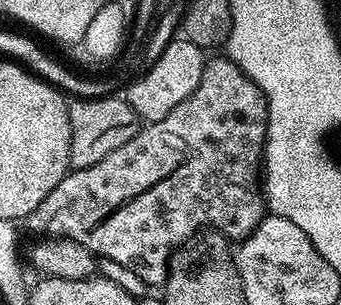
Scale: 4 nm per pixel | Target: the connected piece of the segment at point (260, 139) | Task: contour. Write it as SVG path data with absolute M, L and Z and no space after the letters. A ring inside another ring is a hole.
M224 55L216 56L220 57L214 58L213 61L212 58L205 60L202 79L198 79L198 87L194 87L194 95L182 99L182 103L178 103L178 107L174 107L174 111L170 111L170 115L166 115L166 119L140 127L129 142L122 143L120 147L110 151L110 155L106 155L106 159L98 159L98 163L94 163L94 167L72 169L65 173L63 179L54 187L54 191L50 191L50 195L46 195L46 199L42 199L42 203L38 203L38 207L34 207L34 211L30 211L26 225L29 225L34 232L40 233L36 235L47 235L49 238L65 237L74 243L82 243L91 253L96 254L97 258L109 257L123 265L131 265L138 271L138 275L142 275L142 279L149 287L163 286L165 279L168 278L168 263L172 254L188 238L199 233L205 226L209 229L217 229L232 243L239 243L250 236L254 227L266 215L266 202L262 192L262 158L264 156L264 136L268 126L268 104L260 88L233 61L229 61ZM106 175L108 175L108 209L100 219L94 217L94 209L92 209L92 219L90 219L90 211L86 209L86 197L90 193L96 195L100 191L102 177L106 177Z

